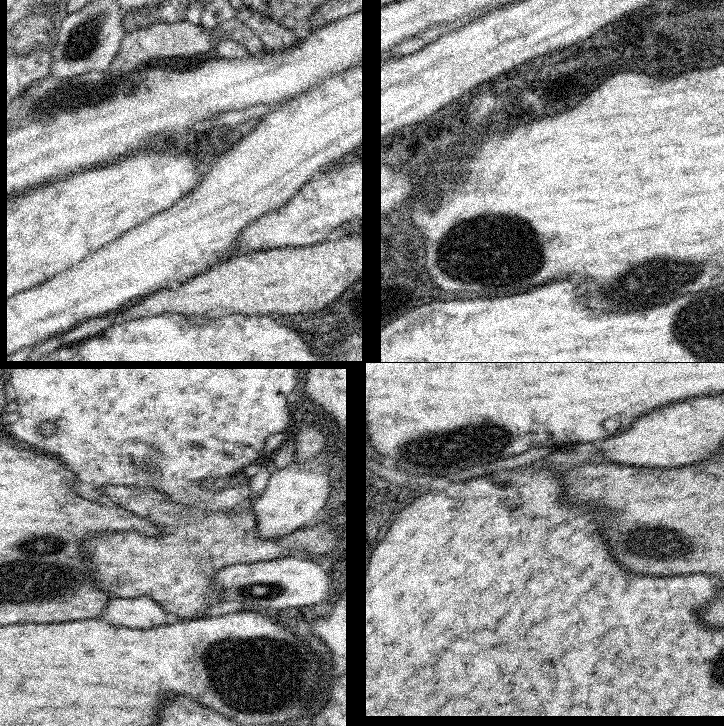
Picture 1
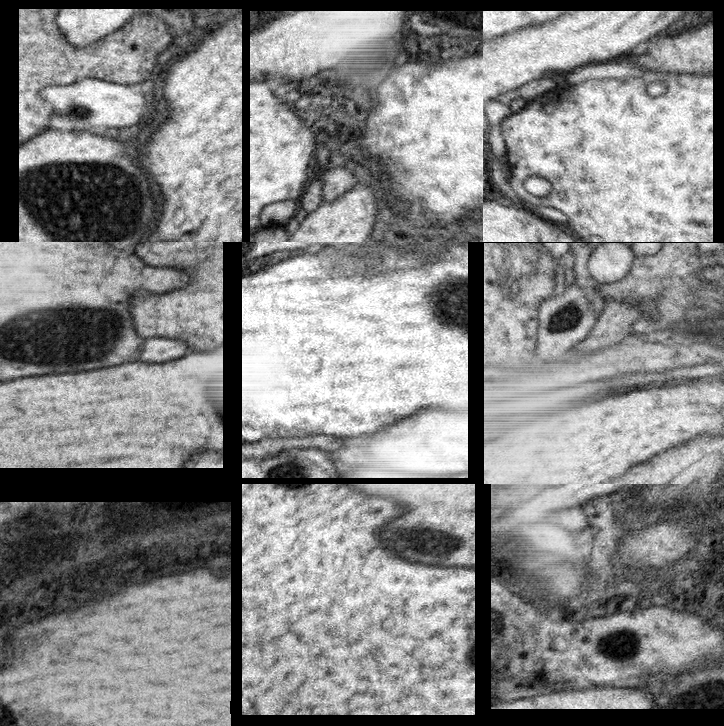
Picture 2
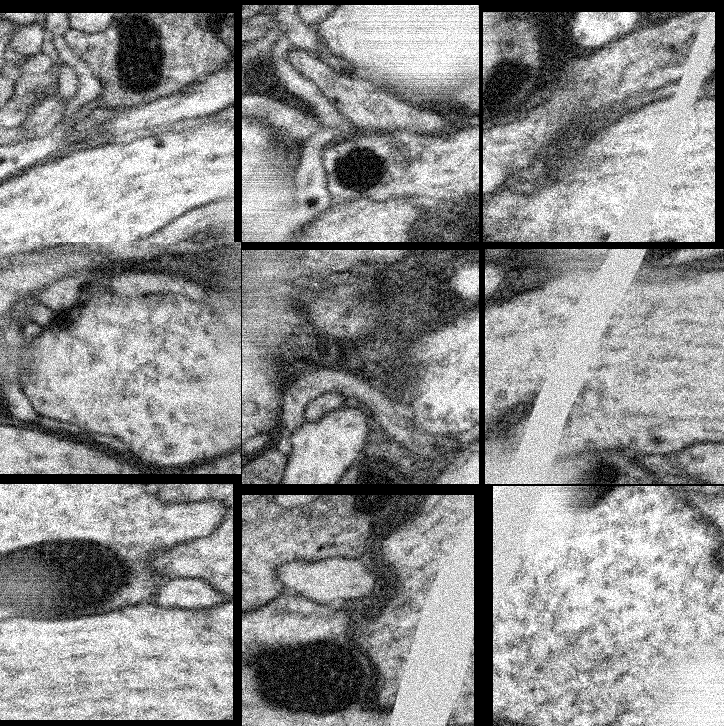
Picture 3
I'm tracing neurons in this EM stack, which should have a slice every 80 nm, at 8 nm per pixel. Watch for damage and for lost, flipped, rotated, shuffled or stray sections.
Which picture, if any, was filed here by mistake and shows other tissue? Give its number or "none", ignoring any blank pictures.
none

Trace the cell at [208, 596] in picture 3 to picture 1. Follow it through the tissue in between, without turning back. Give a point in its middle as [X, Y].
[146, 614]

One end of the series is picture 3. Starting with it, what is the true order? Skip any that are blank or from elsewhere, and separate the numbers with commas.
3, 2, 1

